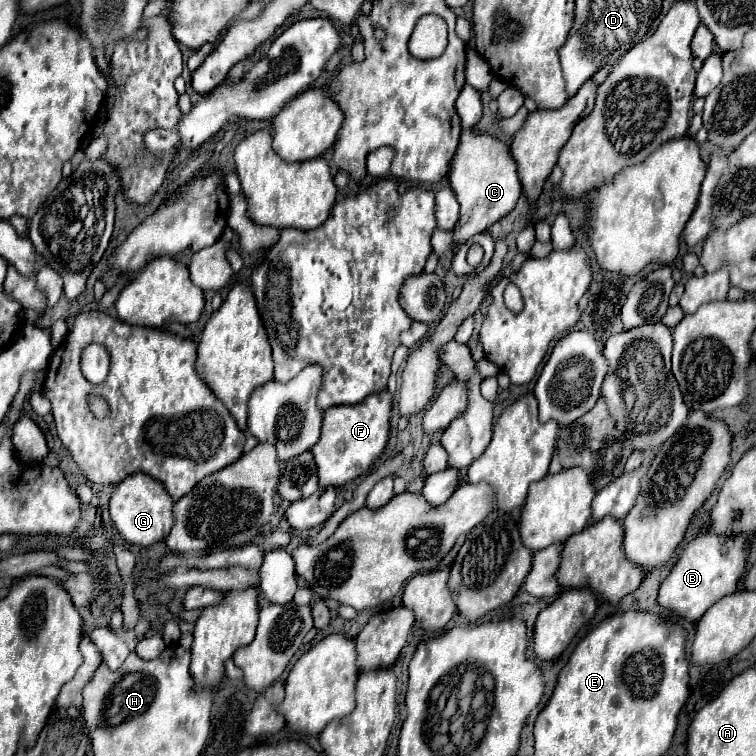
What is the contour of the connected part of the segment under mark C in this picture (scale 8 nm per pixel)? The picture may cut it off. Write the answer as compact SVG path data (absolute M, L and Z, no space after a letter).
M476 130L460 132L460 144L454 158L450 160L448 182L460 204L460 218L452 230L456 244L462 244L472 236L482 234L490 224L506 216L514 208L522 192L516 162L510 156L508 146L498 138Z

